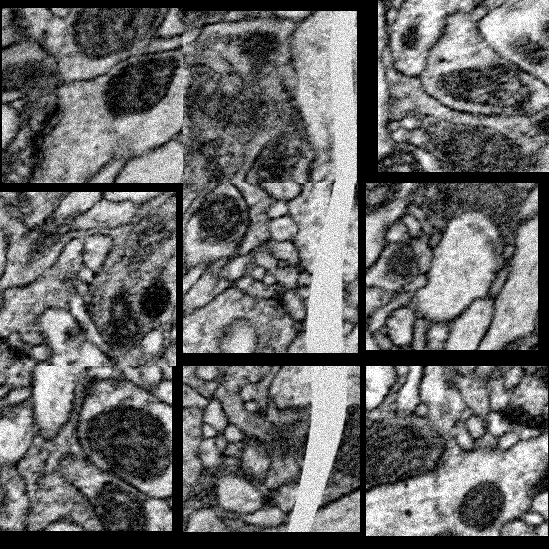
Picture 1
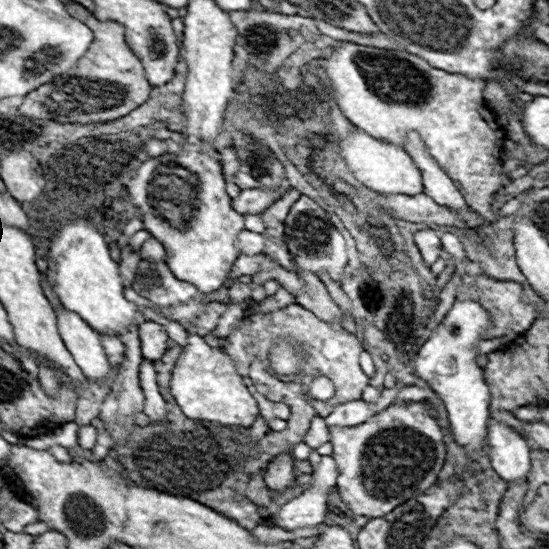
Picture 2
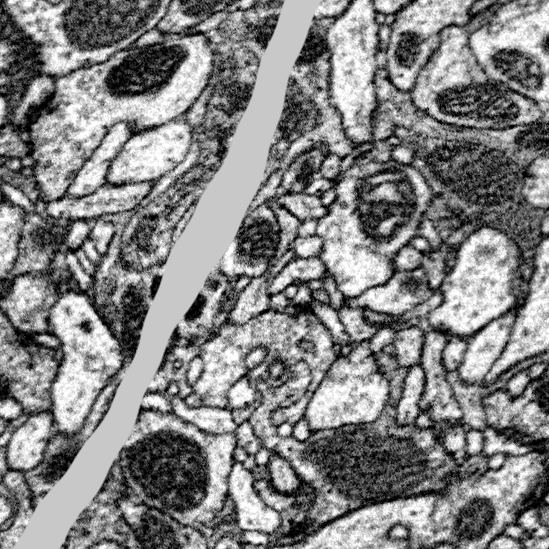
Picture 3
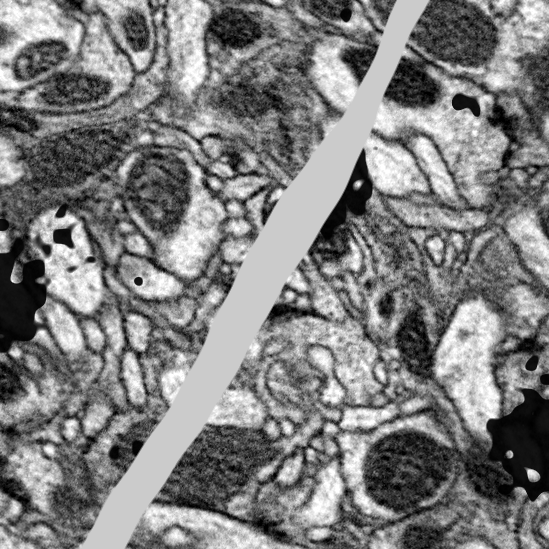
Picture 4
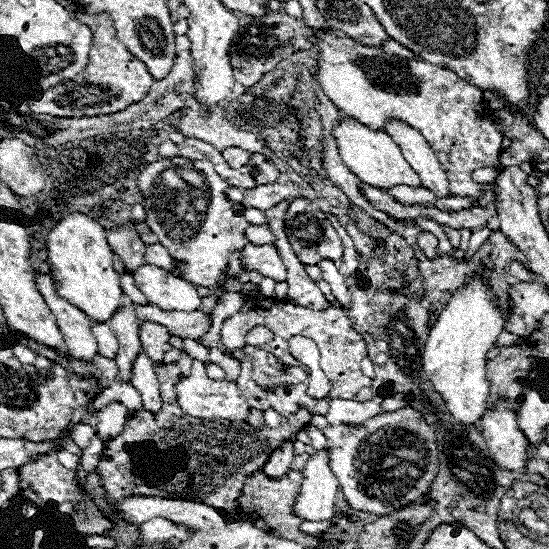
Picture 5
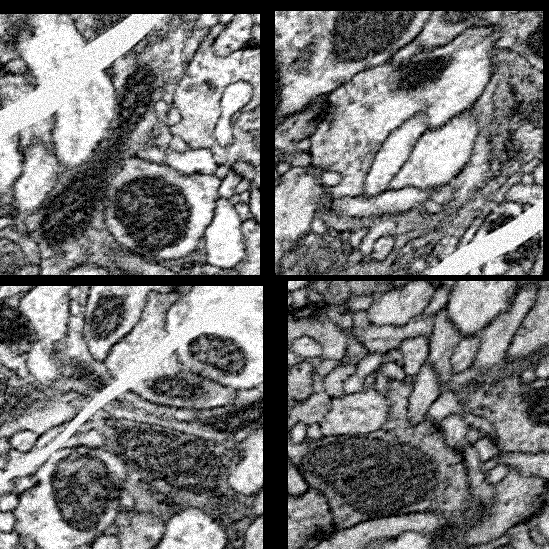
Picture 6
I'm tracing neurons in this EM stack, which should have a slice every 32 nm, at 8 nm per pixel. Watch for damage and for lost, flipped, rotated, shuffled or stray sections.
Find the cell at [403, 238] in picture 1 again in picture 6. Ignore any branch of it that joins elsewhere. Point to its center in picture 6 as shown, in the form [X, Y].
[105, 546]

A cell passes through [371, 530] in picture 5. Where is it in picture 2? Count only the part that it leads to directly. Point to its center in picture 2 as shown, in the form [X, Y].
[389, 547]

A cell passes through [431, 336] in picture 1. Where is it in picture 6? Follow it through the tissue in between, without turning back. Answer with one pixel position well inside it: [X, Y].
[461, 359]

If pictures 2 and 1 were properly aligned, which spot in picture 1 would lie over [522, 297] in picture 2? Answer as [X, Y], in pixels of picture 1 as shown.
[0, 302]

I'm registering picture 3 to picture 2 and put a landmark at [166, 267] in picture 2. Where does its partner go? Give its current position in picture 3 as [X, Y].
[395, 273]

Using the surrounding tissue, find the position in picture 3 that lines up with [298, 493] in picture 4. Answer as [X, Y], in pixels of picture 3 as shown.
[274, 495]

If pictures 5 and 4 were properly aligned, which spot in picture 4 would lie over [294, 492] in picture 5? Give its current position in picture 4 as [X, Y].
[303, 497]

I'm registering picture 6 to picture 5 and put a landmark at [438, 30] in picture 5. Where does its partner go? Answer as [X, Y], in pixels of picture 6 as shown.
[371, 31]

